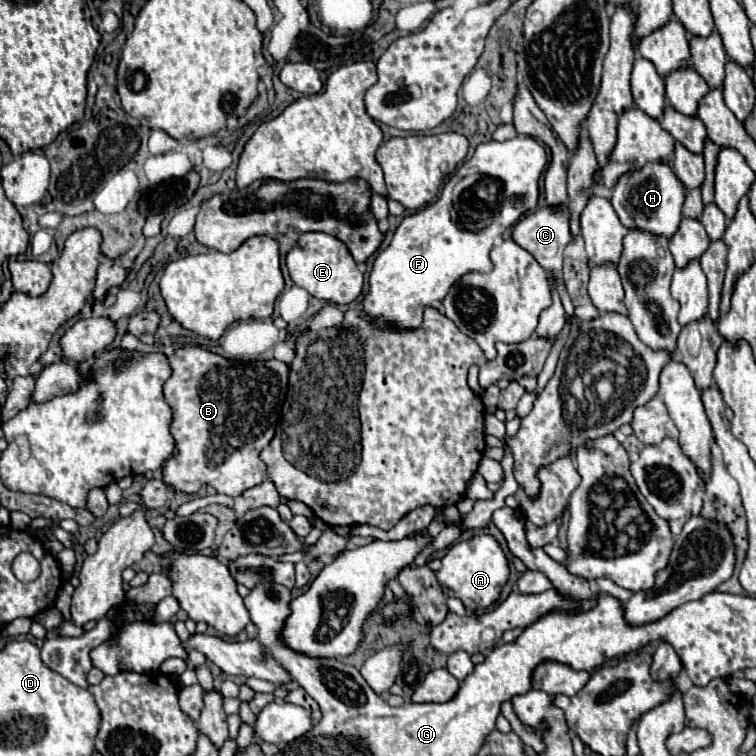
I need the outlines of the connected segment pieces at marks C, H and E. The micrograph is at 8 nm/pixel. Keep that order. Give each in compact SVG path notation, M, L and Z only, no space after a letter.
M563 204L563 206L543 206L543 208L539 208L539 210L535 210L535 212L529 212L529 214L525 214L515 226L513 226L513 232L511 232L511 238L521 246L521 248L525 248L527 252L531 252L533 256L535 256L535 260L555 278L555 282L557 282L557 288L559 288L559 294L561 294L561 302L563 302L563 306L565 306L565 312L567 312L567 328L565 328L565 332L557 338L557 342L553 344L553 348L551 349L551 356L549 356L549 360L547 360L547 364L545 364L545 368L543 368L543 372L539 374L539 378L537 378L537 390L535 392L531 392L531 394L525 394L521 400L519 400L519 404L517 404L517 416L521 416L521 418L525 418L529 412L531 412L531 406L533 406L533 400L535 400L535 396L537 396L537 392L541 392L543 390L543 386L547 384L547 380L553 376L553 370L555 370L558 359L559 352L561 348L563 348L567 336L571 331L571 314L574 314L574 305L571 302L571 298L569 298L569 294L567 294L567 290L565 290L565 284L563 284L563 276L561 276L561 264L563 264L563 250L565 250L565 246L567 246L567 242L571 240L571 228L569 228L569 224L571 224L571 212L567 210L567 204Z
M647 162L643 168L633 170L631 174L623 174L613 188L611 204L617 212L619 220L627 228L641 228L655 234L663 234L671 238L681 222L681 206L685 200L685 186L679 182L673 166L669 162Z
M307 232L299 236L297 244L299 248L295 246L287 254L287 270L291 280L297 286L305 288L315 298L321 298L333 304L349 304L361 294L363 274L359 272L355 260L351 258L347 246L341 240L325 232Z

